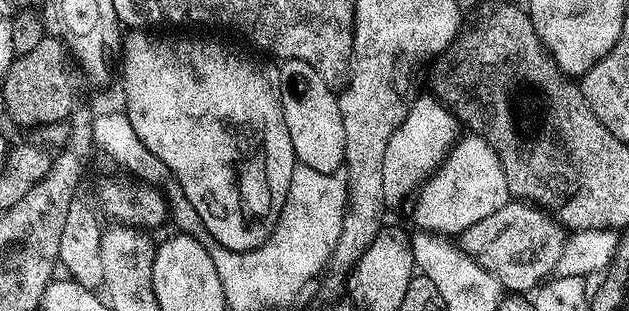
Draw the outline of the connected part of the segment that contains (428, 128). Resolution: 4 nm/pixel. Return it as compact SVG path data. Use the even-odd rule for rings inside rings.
M421 96L411 103L408 118L404 118L400 126L396 126L384 149L384 202L390 210L394 210L405 196L413 197L420 185L435 175L434 124L450 124L456 120L454 113L437 96Z

